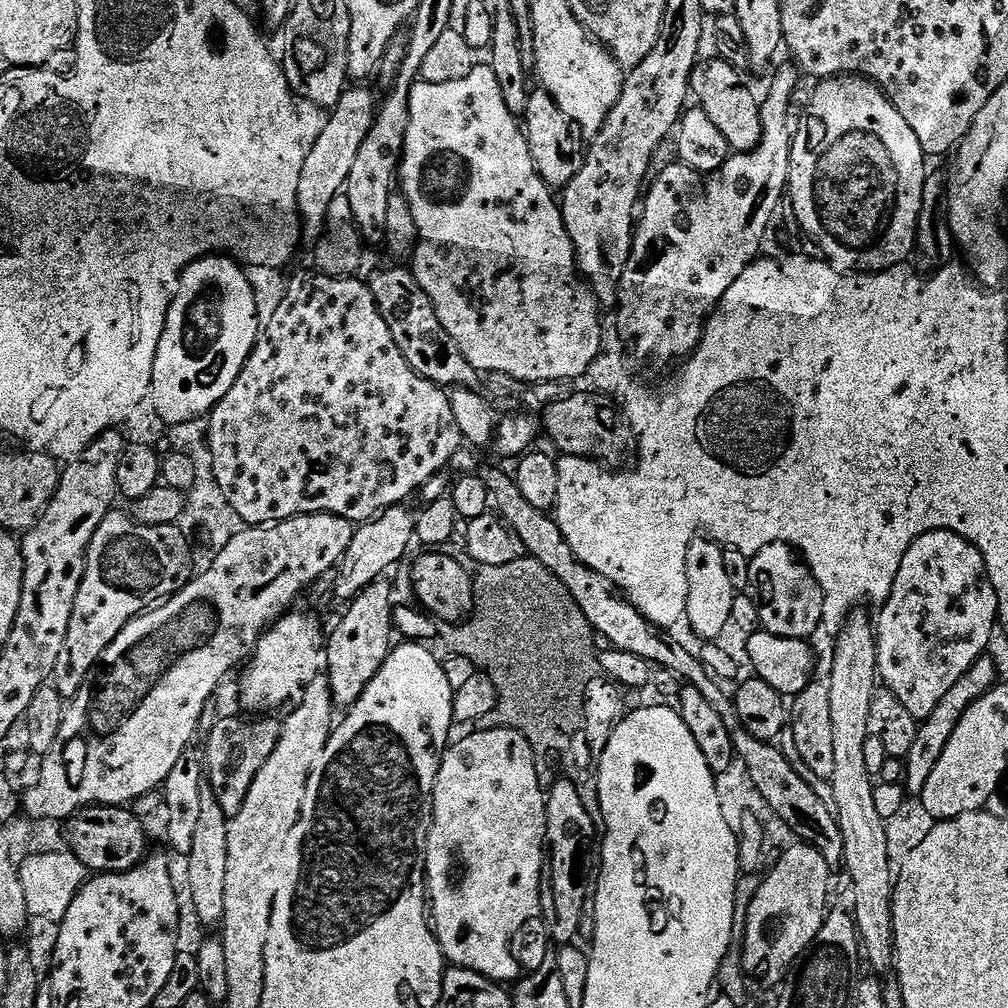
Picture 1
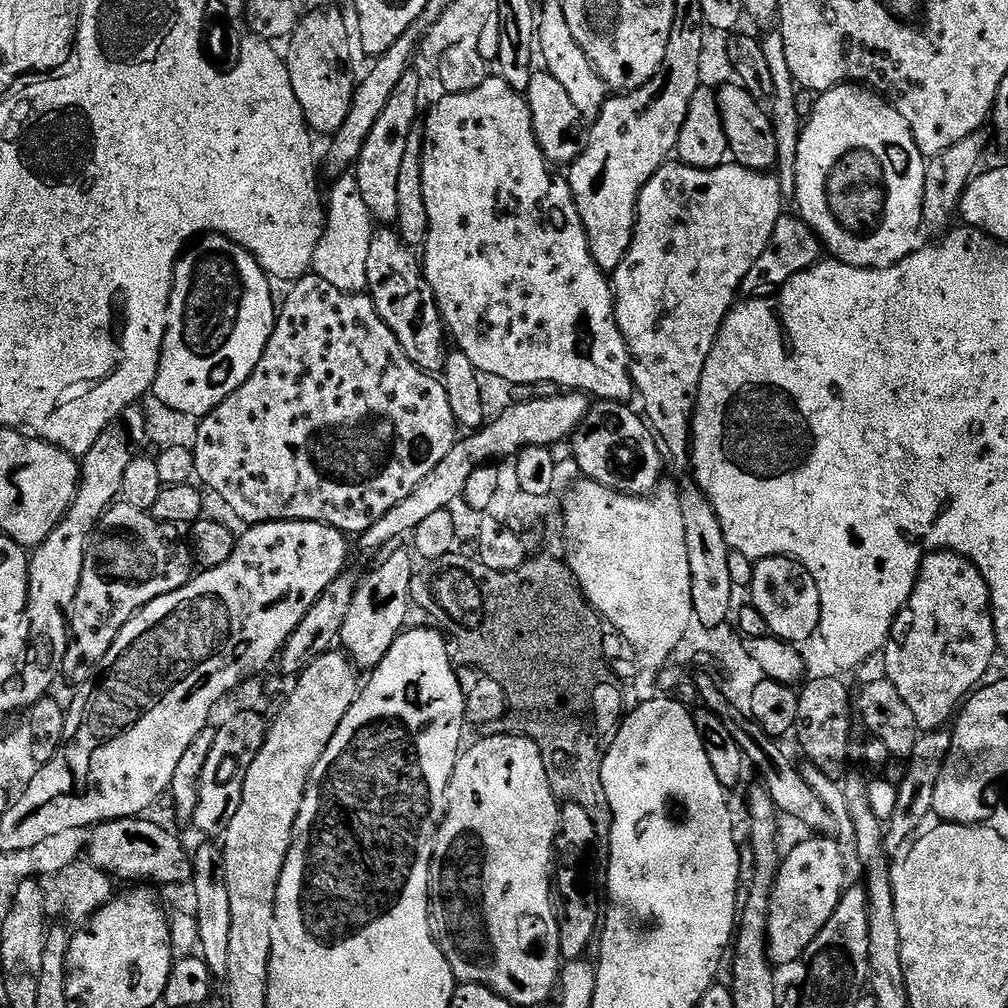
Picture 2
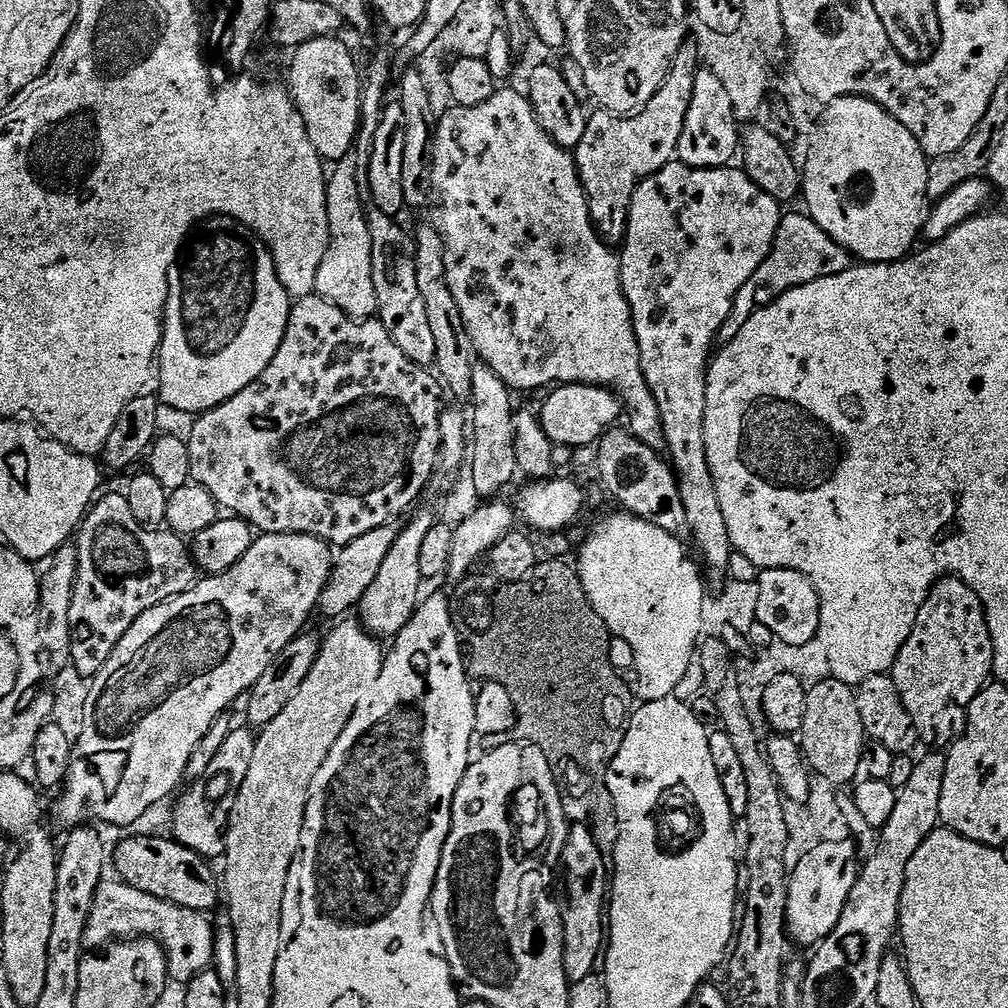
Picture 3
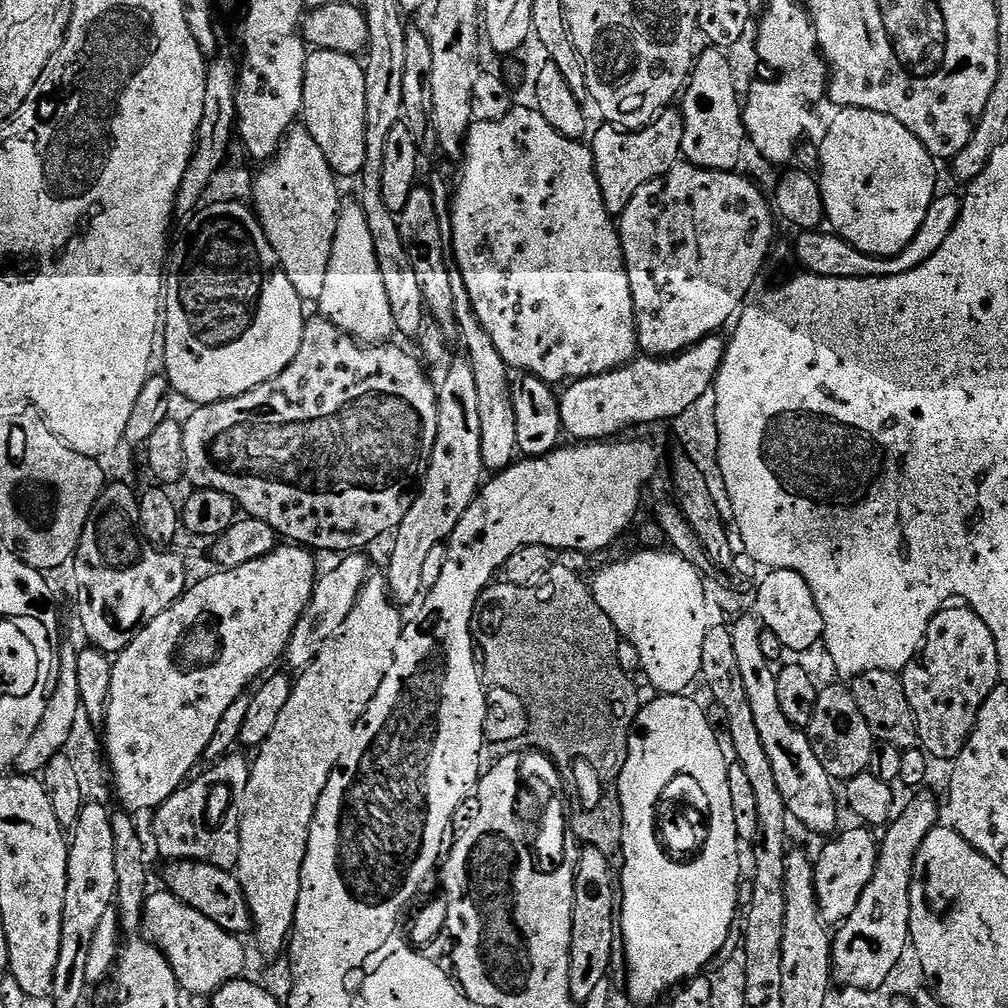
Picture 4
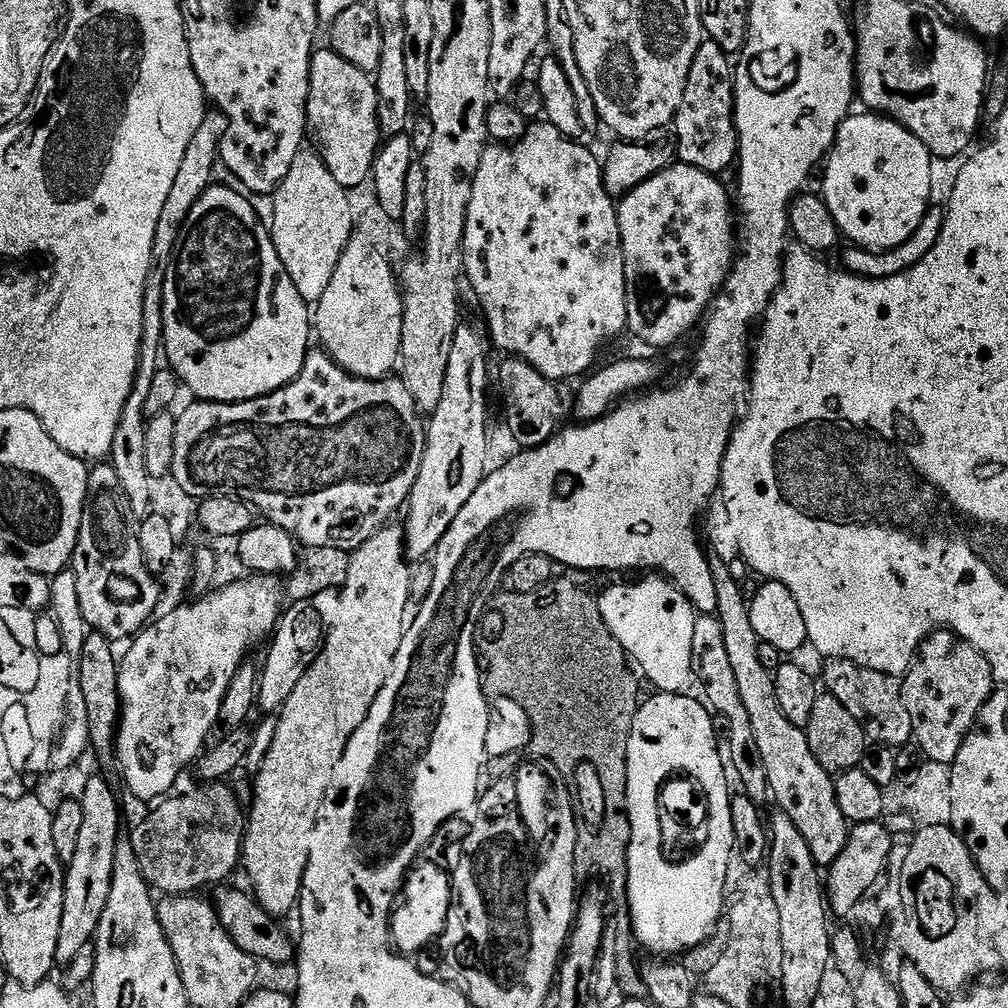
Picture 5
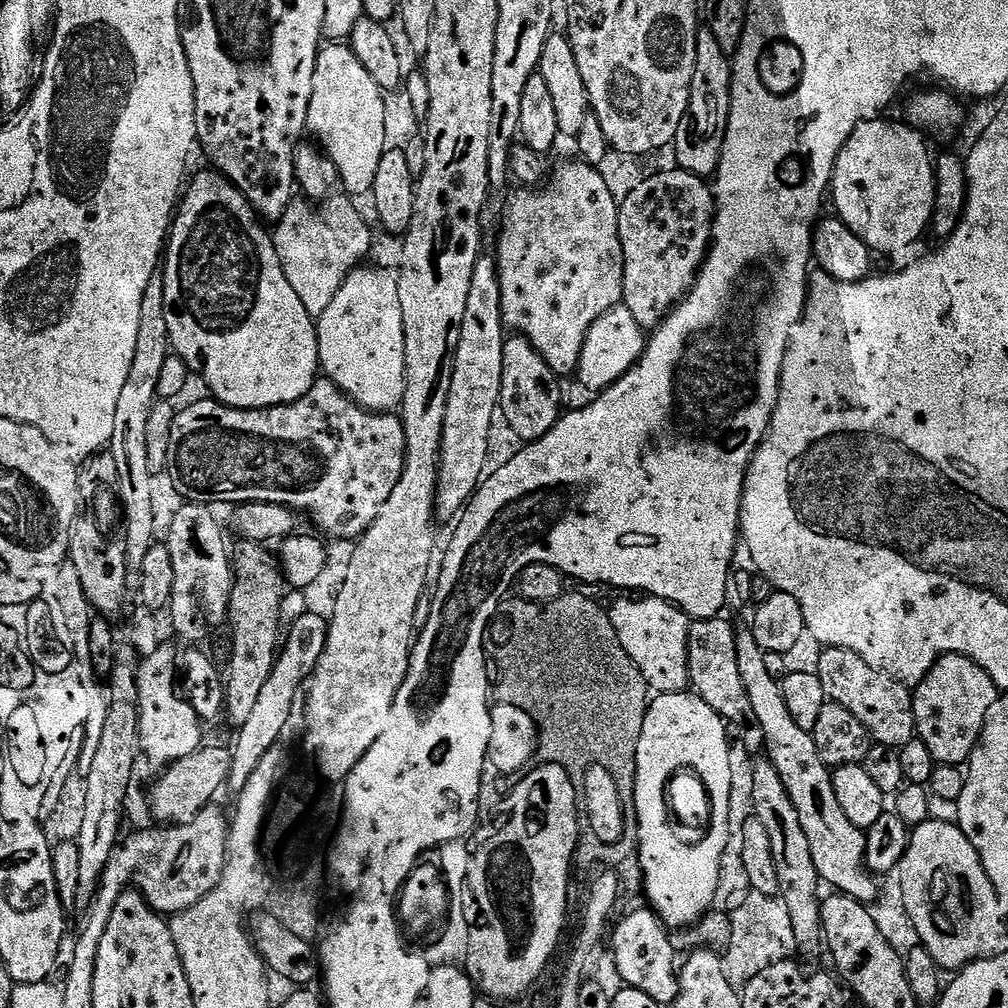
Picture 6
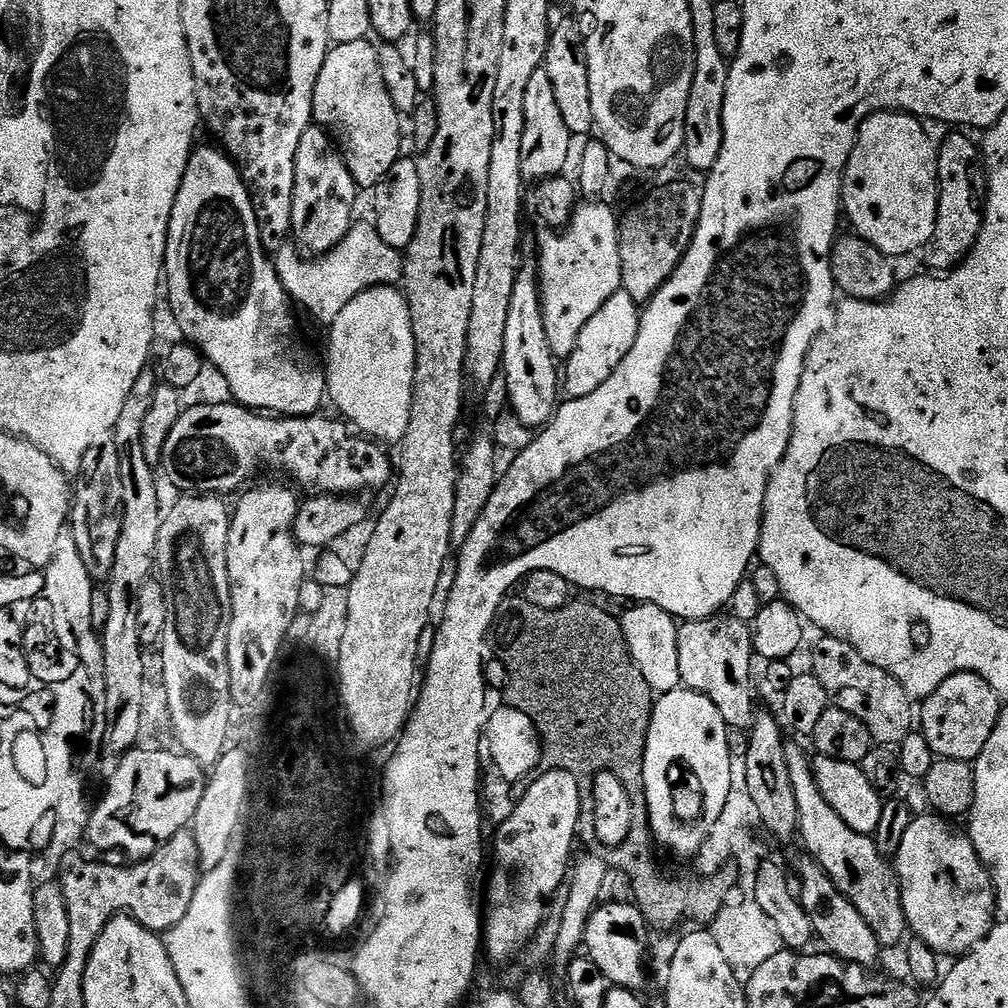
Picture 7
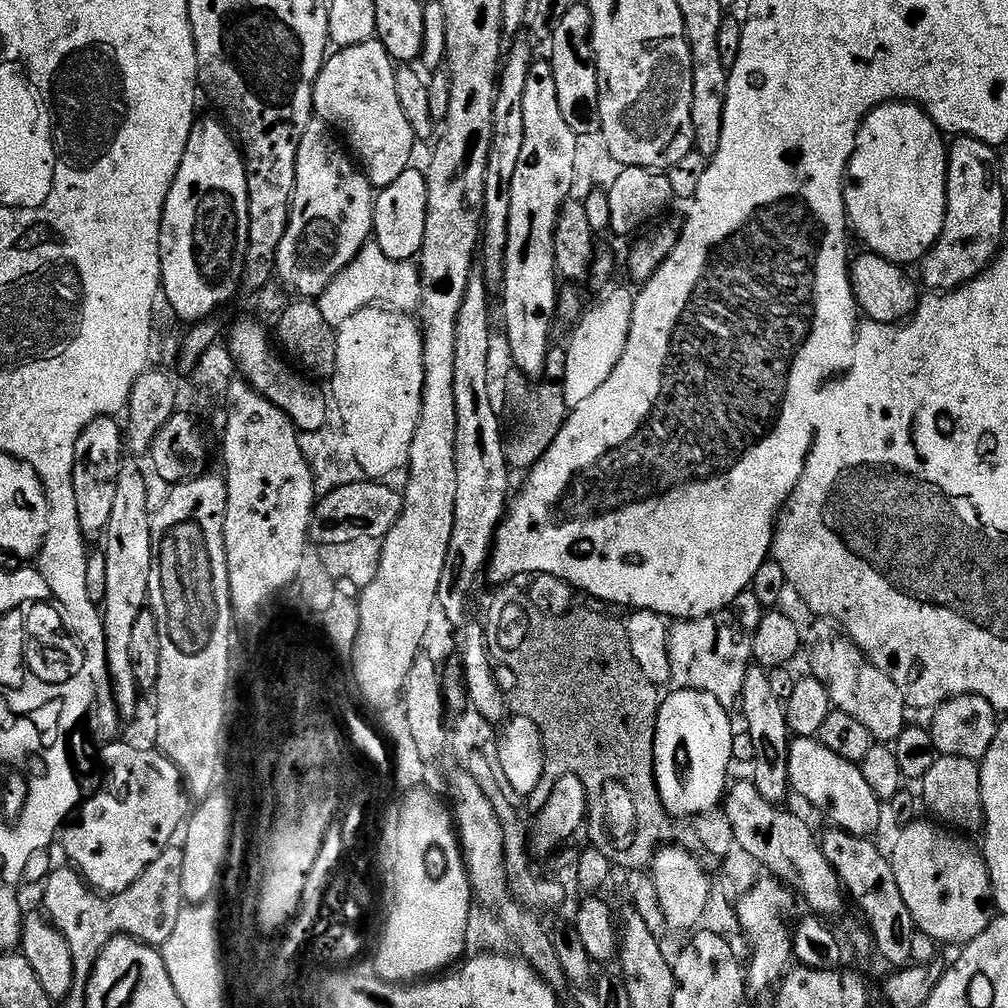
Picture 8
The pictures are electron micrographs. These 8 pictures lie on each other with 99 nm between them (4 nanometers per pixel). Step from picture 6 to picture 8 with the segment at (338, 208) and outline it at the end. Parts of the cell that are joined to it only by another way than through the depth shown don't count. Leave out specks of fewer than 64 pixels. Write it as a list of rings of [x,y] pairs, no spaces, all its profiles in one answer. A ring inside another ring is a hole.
[[[375,242],[365,244],[364,249],[357,254],[348,266],[332,279],[330,286],[318,298],[318,305],[324,318],[333,326],[345,324],[358,310],[373,306],[391,306],[397,312],[412,314],[420,307],[422,290],[420,289],[420,270],[415,263],[386,258]]]

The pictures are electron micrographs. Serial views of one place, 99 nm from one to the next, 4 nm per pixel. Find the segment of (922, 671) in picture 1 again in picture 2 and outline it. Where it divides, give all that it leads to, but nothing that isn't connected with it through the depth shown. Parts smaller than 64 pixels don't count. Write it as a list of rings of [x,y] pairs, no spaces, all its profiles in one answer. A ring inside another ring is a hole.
[[[947,550],[930,552],[920,563],[920,573],[908,599],[907,616],[908,625],[905,628],[900,618],[892,624],[892,635],[882,653],[883,675],[894,686],[894,690],[902,694],[902,702],[910,706],[914,722],[918,722],[921,733],[935,732],[953,719],[962,701],[981,683],[986,668],[998,655],[988,584],[965,556]]]

